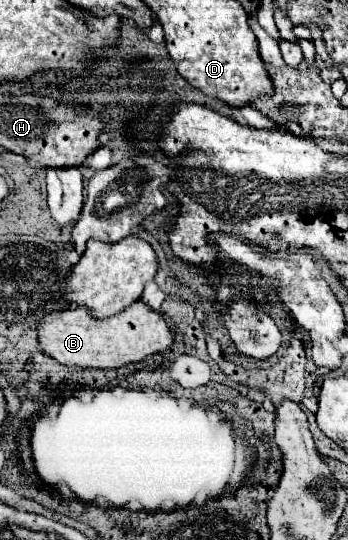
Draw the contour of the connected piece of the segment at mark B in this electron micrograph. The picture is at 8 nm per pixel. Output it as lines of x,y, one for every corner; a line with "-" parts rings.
135,301
129,309
107,319
93,319
93,315
89,315
83,307
67,307
63,311
49,313
37,321
37,341
39,349
61,365
115,369
165,351
173,343
173,335
161,313
149,309
141,301

